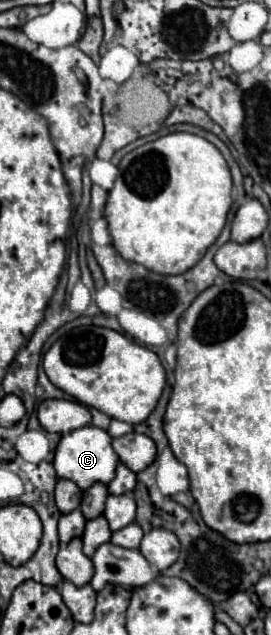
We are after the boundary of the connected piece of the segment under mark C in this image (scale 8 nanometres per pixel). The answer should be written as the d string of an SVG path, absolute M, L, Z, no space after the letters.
M86 425L82 429L74 429L62 435L56 447L56 457L54 457L56 475L74 481L80 489L86 489L94 483L110 483L110 479L114 479L116 465L118 465L118 455L112 449L112 437L104 429L94 425Z

